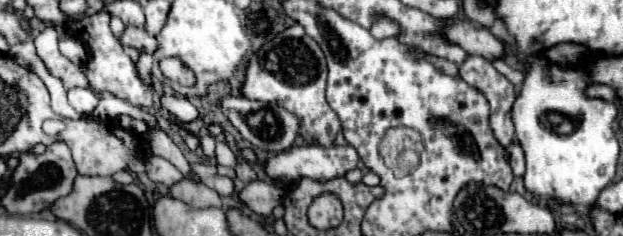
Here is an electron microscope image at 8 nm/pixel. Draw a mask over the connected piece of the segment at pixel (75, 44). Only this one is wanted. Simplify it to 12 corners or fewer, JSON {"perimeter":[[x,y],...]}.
{"perimeter":[[74,36],[60,38],[60,52],[84,66],[88,52]]}

